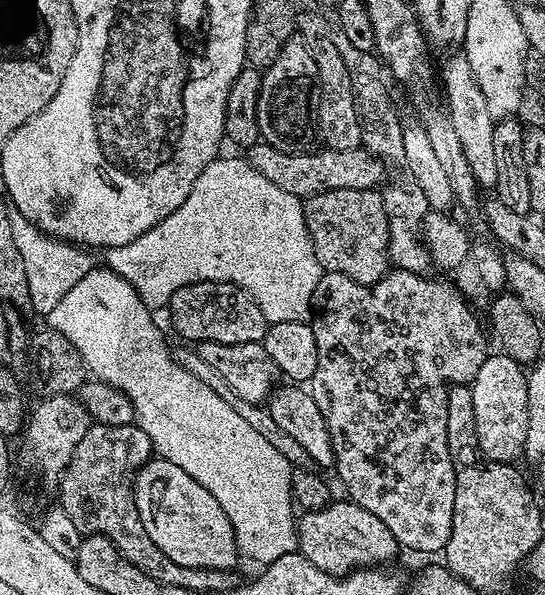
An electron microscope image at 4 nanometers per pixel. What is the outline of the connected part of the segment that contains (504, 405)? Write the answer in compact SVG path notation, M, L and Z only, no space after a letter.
M493 352L478 367L478 375L470 382L470 388L474 395L474 427L478 431L478 443L476 446L482 451L482 455L491 461L515 462L524 452L526 443L526 431L528 428L528 373L512 357L504 353Z

